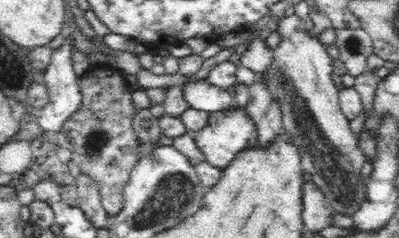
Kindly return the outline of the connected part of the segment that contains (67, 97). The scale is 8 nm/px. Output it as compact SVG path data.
M65 37L63 45L52 50L49 65L43 73L48 88L49 102L36 112L38 126L45 132L58 132L79 108L82 95L79 77L73 69L73 38Z

